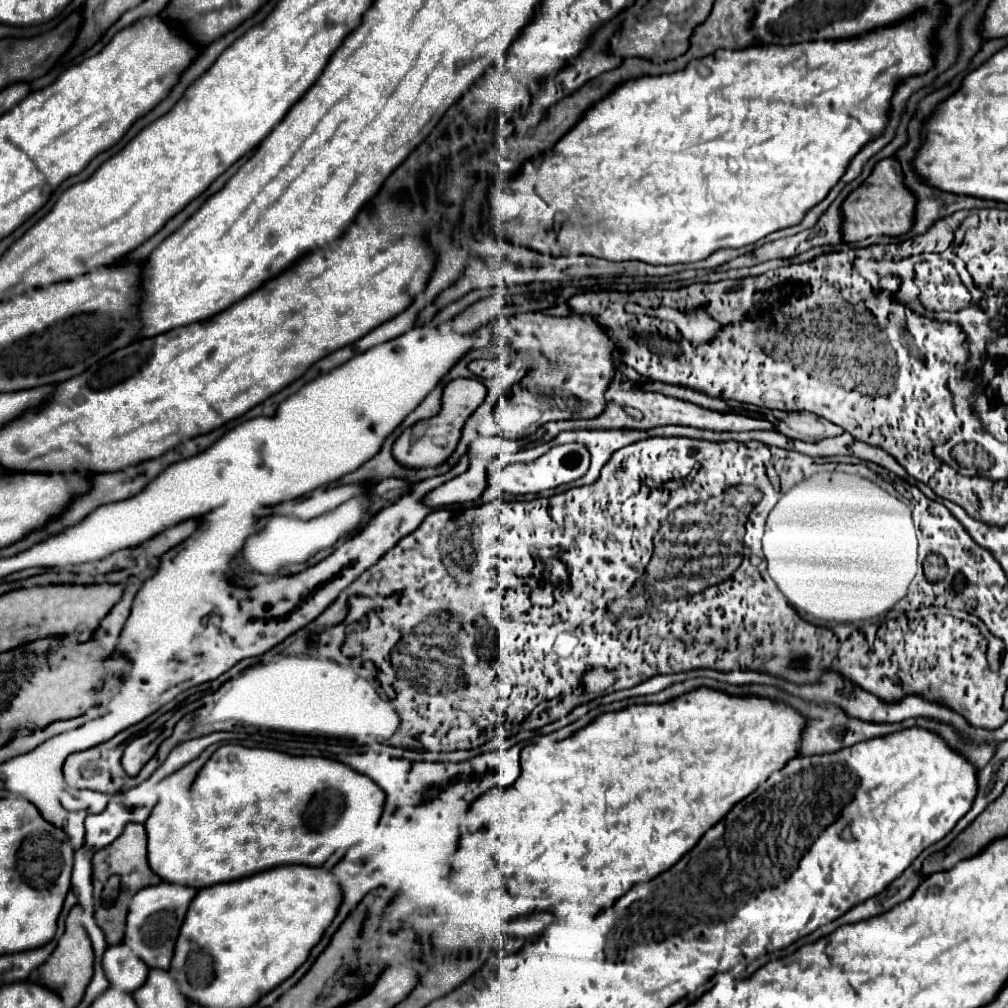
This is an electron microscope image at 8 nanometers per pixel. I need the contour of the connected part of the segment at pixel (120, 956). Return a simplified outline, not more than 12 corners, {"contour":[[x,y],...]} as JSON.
{"contour":[[126,944],[108,946],[102,964],[112,986],[134,992],[146,964]]}

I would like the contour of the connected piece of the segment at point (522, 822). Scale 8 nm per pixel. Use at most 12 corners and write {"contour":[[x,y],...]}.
{"contour":[[696,688],[522,748],[470,806],[460,908],[488,956],[598,914],[798,756],[786,702]]}

